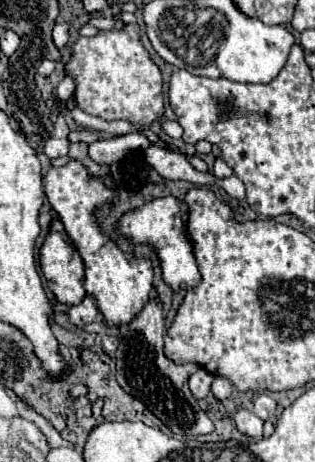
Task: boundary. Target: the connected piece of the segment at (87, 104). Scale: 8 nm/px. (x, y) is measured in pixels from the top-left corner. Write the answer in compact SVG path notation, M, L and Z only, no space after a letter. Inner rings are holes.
M130 23L122 29L98 31L94 37L78 37L72 45L64 75L74 77L74 101L78 109L102 117L106 121L128 119L132 123L150 125L164 113L162 71L152 61L140 41L140 25Z

